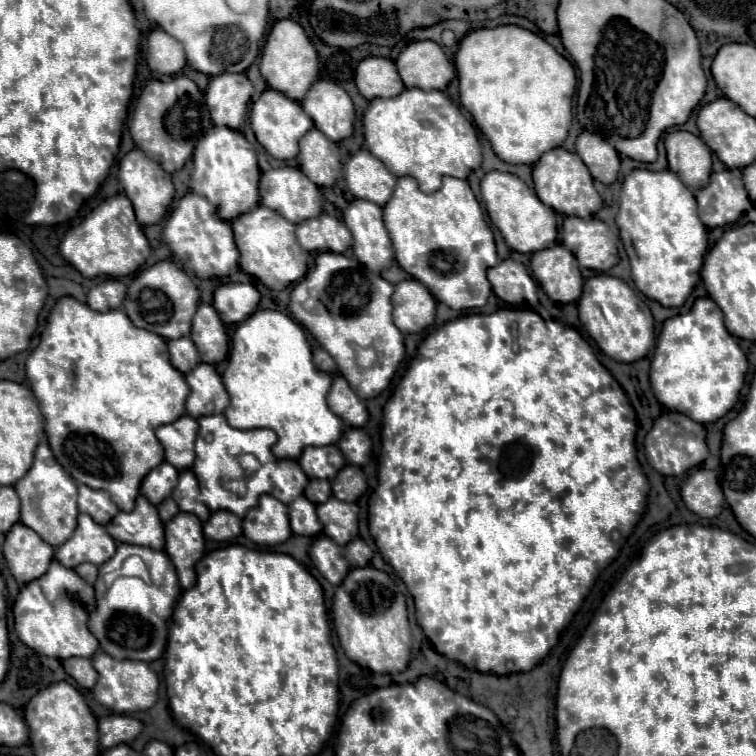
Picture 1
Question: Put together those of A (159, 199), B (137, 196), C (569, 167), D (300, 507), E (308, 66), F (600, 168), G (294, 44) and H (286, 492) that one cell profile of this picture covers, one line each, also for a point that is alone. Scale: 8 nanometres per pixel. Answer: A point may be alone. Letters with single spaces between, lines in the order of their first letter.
A B
C
D
E G
F
H

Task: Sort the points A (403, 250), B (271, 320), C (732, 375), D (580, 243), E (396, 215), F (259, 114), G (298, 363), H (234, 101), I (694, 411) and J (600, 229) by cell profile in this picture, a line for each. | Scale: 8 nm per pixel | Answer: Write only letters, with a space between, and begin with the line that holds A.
A E
B G
C I
D J
F
H

